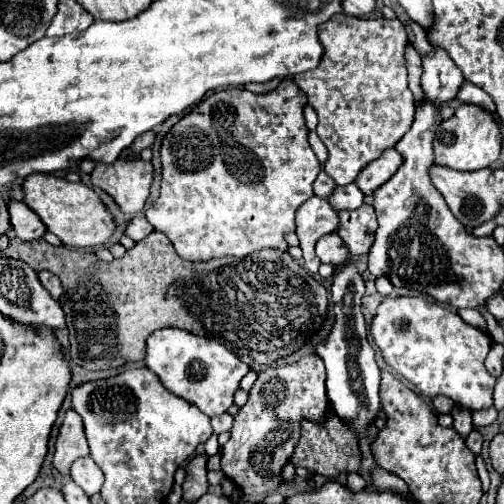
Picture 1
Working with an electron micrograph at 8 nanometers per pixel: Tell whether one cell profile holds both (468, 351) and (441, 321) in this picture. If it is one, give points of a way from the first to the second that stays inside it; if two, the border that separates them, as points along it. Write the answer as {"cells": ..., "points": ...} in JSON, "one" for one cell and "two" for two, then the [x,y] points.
{"cells":"one","points":[[440,345]]}

